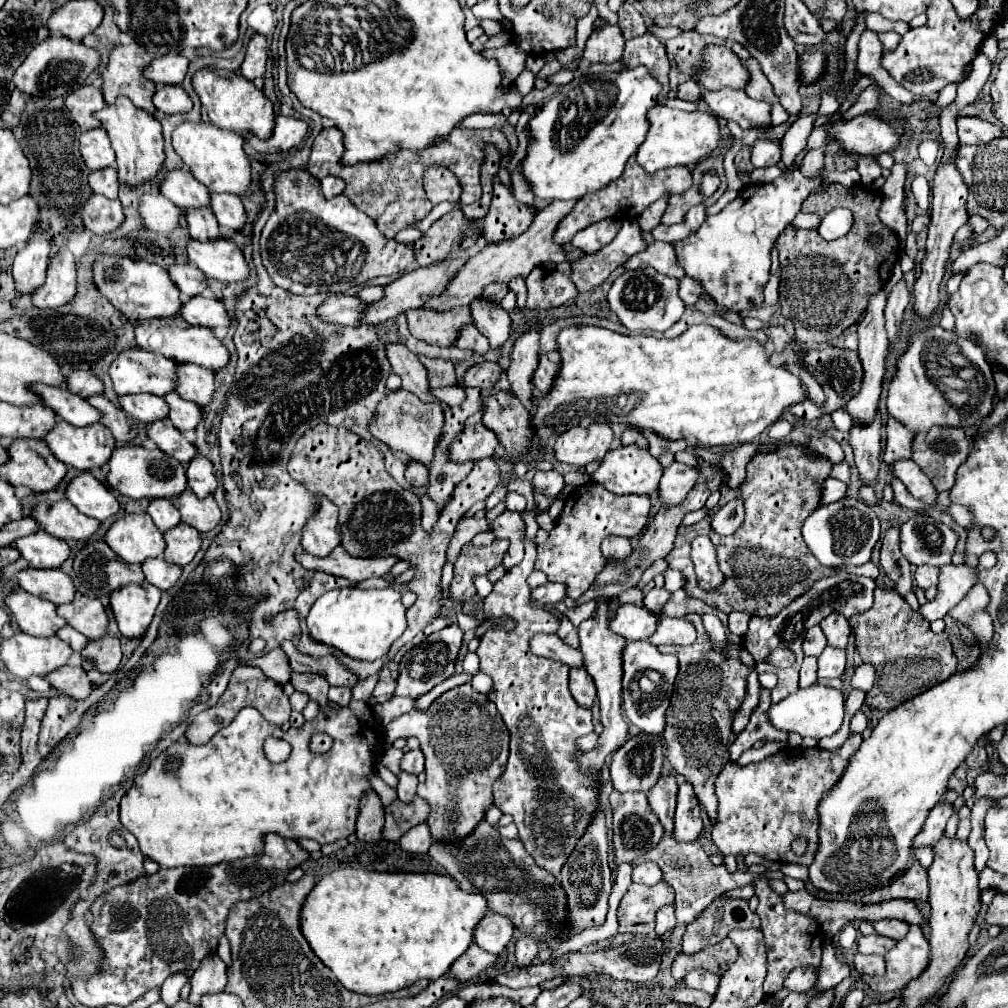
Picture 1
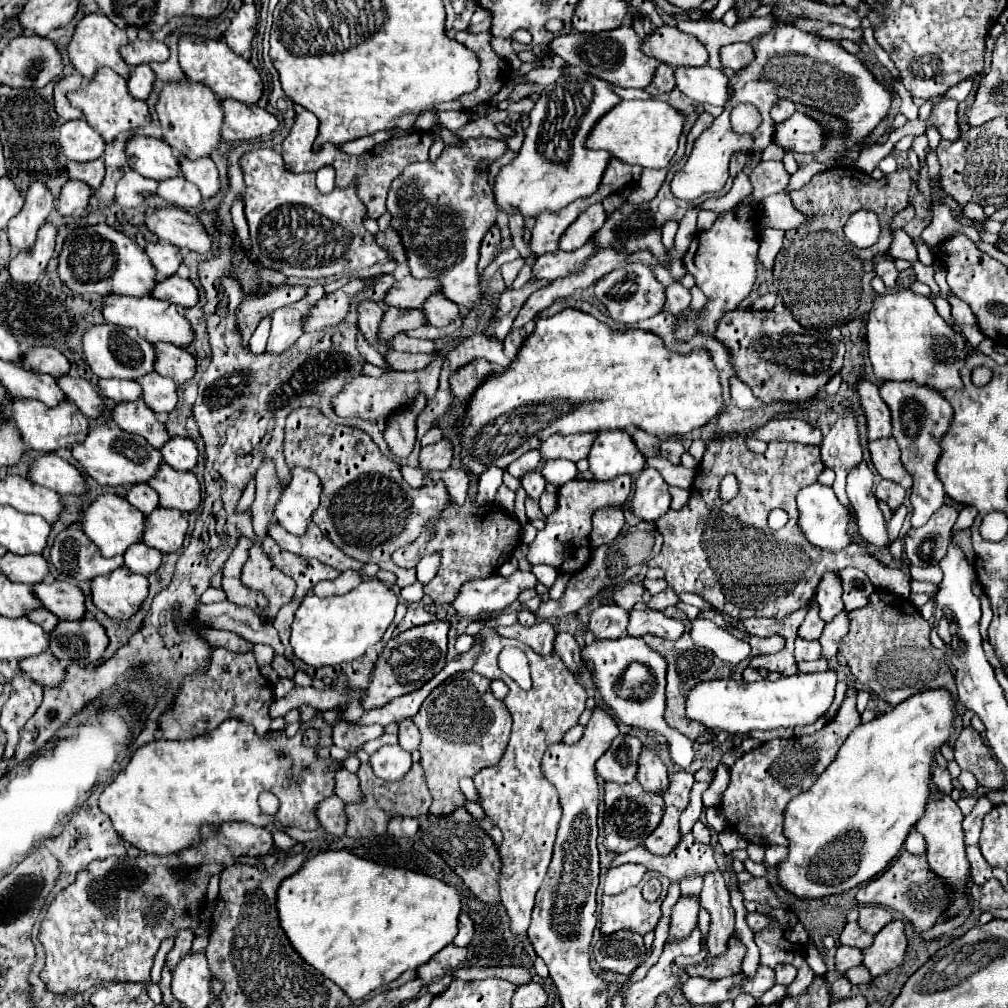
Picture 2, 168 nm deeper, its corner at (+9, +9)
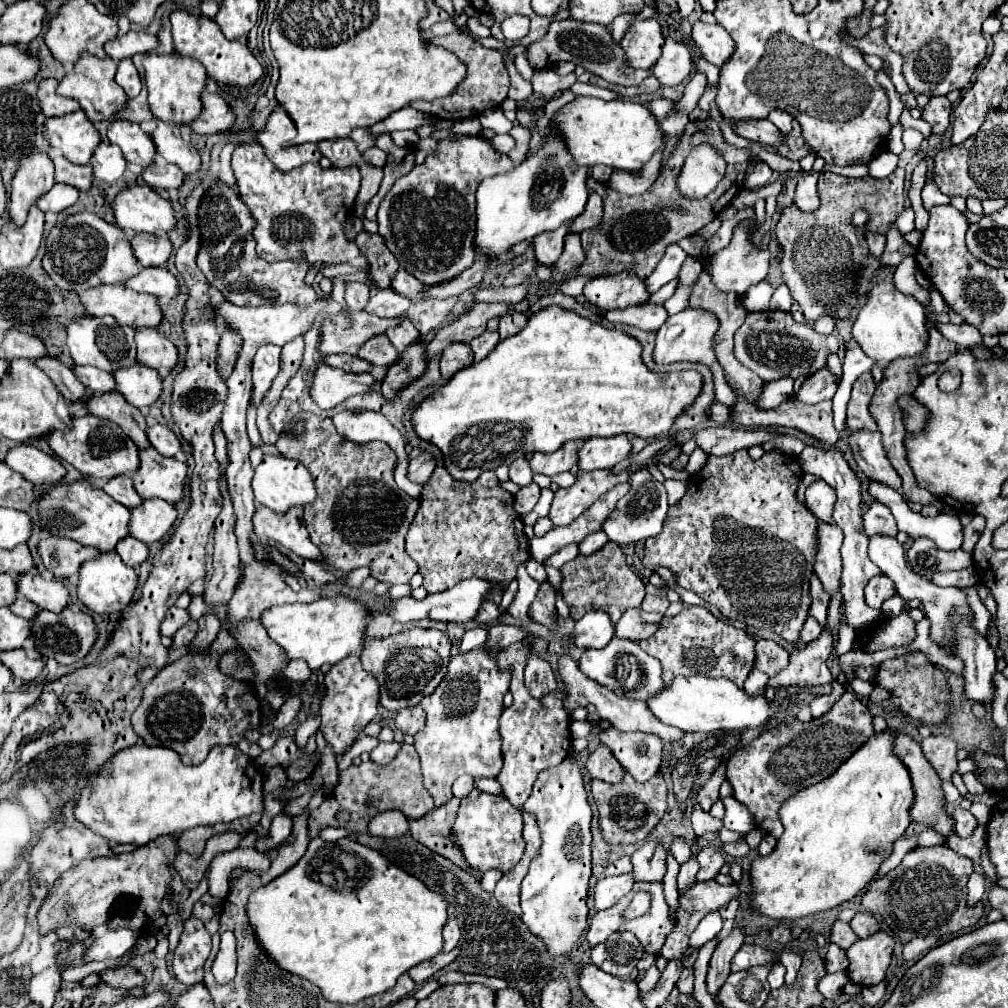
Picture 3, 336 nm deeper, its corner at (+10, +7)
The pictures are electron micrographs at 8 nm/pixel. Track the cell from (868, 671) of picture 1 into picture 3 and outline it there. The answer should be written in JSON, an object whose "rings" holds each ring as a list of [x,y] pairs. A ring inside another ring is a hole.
{"rings":[[[845,692],[823,716],[805,724],[795,722],[795,716],[785,716],[775,728],[765,730],[749,744],[737,748],[727,760],[725,774],[735,790],[735,798],[749,808],[757,826],[773,838],[779,838],[783,834],[783,824],[779,820],[781,804],[801,788],[831,776],[873,734],[871,712],[853,692]]]}

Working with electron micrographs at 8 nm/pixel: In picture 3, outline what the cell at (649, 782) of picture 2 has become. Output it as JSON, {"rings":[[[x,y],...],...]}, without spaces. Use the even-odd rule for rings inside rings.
{"rings":[[[605,728],[599,734],[601,744],[609,746],[619,764],[631,772],[637,782],[647,782],[659,772],[663,742],[653,738],[653,734],[633,734],[619,732],[615,728]]]}

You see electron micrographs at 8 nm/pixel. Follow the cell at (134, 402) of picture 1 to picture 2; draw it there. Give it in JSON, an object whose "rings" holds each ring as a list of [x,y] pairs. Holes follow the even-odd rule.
{"rings":[[[100,380],[98,382],[100,394],[104,398],[114,400],[116,404],[120,402],[134,402],[142,398],[142,386],[138,382],[130,382],[130,380]]]}

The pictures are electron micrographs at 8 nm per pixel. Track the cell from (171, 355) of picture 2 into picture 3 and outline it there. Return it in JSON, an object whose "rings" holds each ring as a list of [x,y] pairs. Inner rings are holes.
{"rings":[[[137,328],[137,362],[155,368],[155,370],[171,370],[177,364],[177,348],[155,328]]]}

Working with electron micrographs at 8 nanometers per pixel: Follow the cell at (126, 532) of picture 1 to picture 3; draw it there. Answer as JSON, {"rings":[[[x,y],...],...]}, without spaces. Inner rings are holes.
{"rings":[[[77,480],[77,482],[59,482],[55,486],[51,486],[43,496],[41,500],[37,502],[37,512],[39,512],[39,524],[43,530],[51,532],[53,536],[61,536],[61,538],[71,538],[83,546],[93,546],[101,552],[109,552],[109,550],[115,550],[117,542],[121,538],[125,538],[129,534],[129,510],[125,506],[121,506],[119,502],[113,502],[113,498],[109,498],[101,488],[93,488],[87,480]]]}

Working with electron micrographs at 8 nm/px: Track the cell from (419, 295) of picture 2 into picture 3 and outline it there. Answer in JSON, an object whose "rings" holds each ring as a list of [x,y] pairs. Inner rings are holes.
{"rings":[[[385,288],[385,290],[371,292],[365,312],[375,314],[379,318],[397,318],[407,312],[407,306],[409,306],[409,298],[401,294],[393,294],[393,290]]]}

